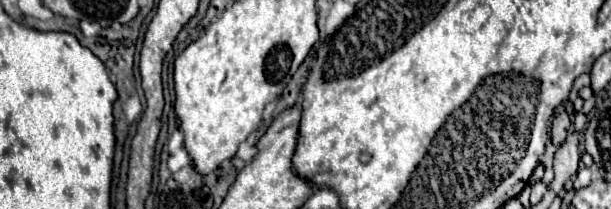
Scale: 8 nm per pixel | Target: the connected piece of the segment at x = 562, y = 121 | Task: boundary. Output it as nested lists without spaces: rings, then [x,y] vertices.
[[[564,109],[558,111],[554,121],[552,121],[552,143],[554,145],[562,145],[566,135],[568,135],[568,131],[570,131],[570,127],[572,127],[572,123],[570,123],[568,113]]]

